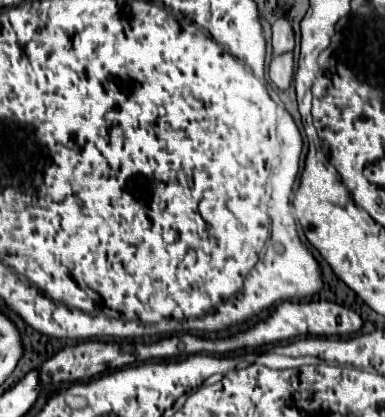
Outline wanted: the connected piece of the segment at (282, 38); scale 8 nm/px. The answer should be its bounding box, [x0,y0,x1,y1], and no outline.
[273,16,295,54]

